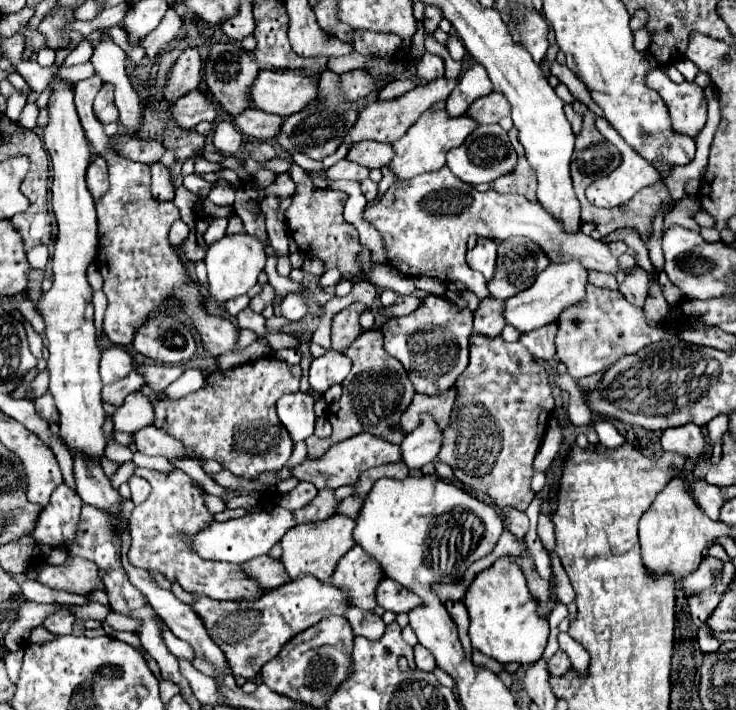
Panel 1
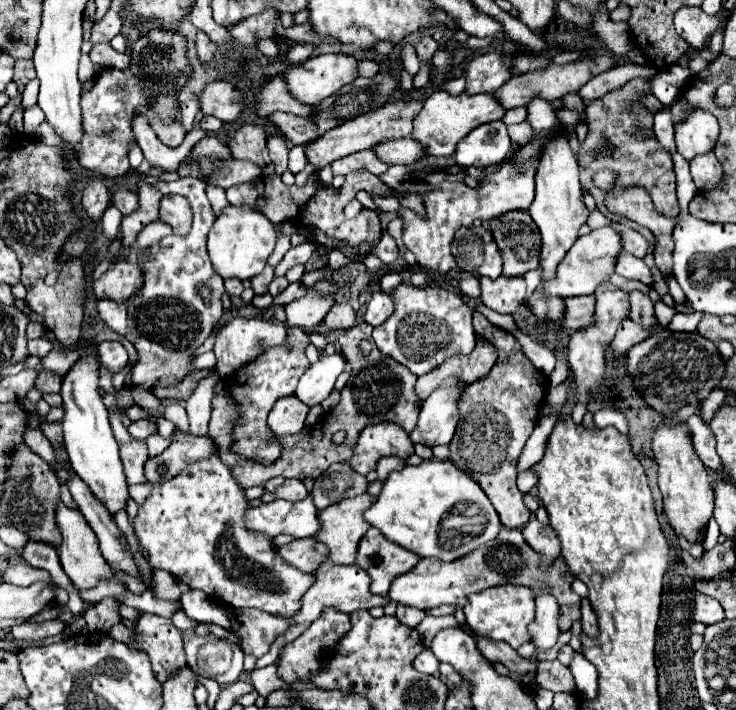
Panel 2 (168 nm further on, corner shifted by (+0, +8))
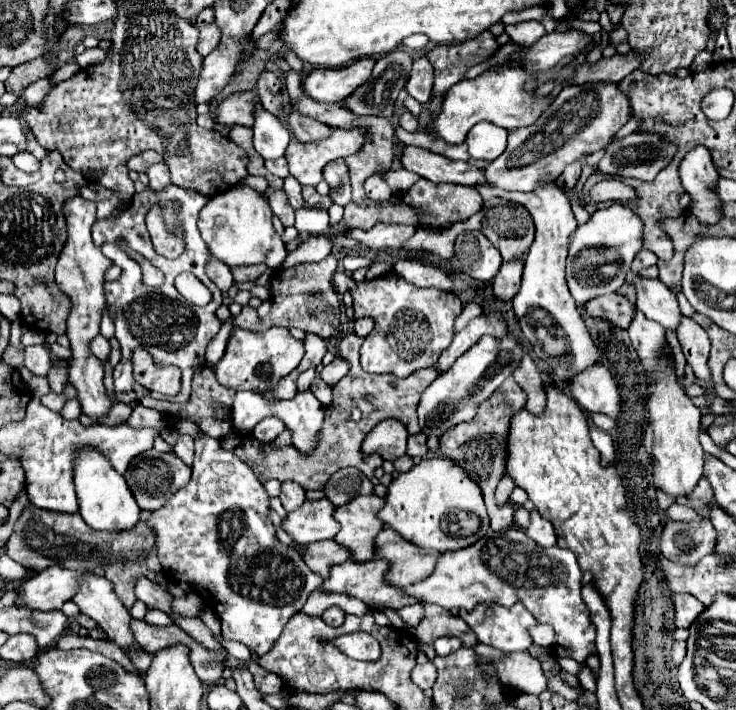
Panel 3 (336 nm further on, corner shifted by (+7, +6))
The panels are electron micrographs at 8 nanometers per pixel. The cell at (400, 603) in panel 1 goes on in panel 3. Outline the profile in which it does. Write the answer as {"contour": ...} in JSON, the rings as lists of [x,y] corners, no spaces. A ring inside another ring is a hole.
{"contour":[[[514,526],[500,530],[500,538],[498,532],[490,530],[468,548],[442,554],[434,574],[422,582],[406,586],[404,592],[420,602],[438,604],[446,610],[472,610],[476,604],[500,604],[510,608],[516,602],[522,602],[538,622],[550,624],[556,630],[554,654],[558,658],[570,656],[578,662],[586,662],[586,658],[596,652],[596,630],[580,596],[580,588],[582,570],[570,550],[560,546],[542,548],[528,538],[522,528]]]}

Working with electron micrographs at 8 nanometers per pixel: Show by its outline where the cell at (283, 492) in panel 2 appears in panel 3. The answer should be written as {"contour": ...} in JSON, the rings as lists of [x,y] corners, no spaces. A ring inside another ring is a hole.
{"contour":[[[284,482],[282,484],[282,492],[280,492],[280,500],[282,500],[282,506],[288,512],[292,512],[292,510],[296,510],[298,506],[304,504],[306,496],[304,496],[302,486],[298,486],[296,482]]]}

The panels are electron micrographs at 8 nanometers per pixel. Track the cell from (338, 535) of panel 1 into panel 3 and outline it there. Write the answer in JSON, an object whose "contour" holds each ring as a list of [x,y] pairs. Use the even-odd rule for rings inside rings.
{"contour":[[[370,494],[358,496],[334,512],[334,518],[340,524],[340,532],[334,540],[346,546],[358,562],[374,558],[374,534],[384,528],[384,522],[378,518],[382,506],[384,498]]]}

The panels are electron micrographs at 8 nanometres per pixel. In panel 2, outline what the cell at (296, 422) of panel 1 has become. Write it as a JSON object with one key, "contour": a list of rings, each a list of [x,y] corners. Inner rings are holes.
{"contour":[[[285,396],[283,400],[277,400],[269,414],[269,426],[277,436],[289,436],[293,432],[301,432],[305,428],[309,406],[301,404],[297,396]]]}

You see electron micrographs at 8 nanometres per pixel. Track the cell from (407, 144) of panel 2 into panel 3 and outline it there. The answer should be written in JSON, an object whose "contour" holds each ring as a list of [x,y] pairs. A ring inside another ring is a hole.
{"contour":[[[408,146],[400,158],[402,166],[432,182],[452,182],[460,186],[488,186],[484,170],[468,162],[456,162],[430,150]]]}

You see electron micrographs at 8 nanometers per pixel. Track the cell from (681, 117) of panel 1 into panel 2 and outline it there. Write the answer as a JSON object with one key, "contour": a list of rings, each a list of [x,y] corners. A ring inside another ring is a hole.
{"contour":[[[687,108],[681,122],[675,124],[677,150],[687,158],[713,150],[719,136],[717,118],[701,108]]]}

